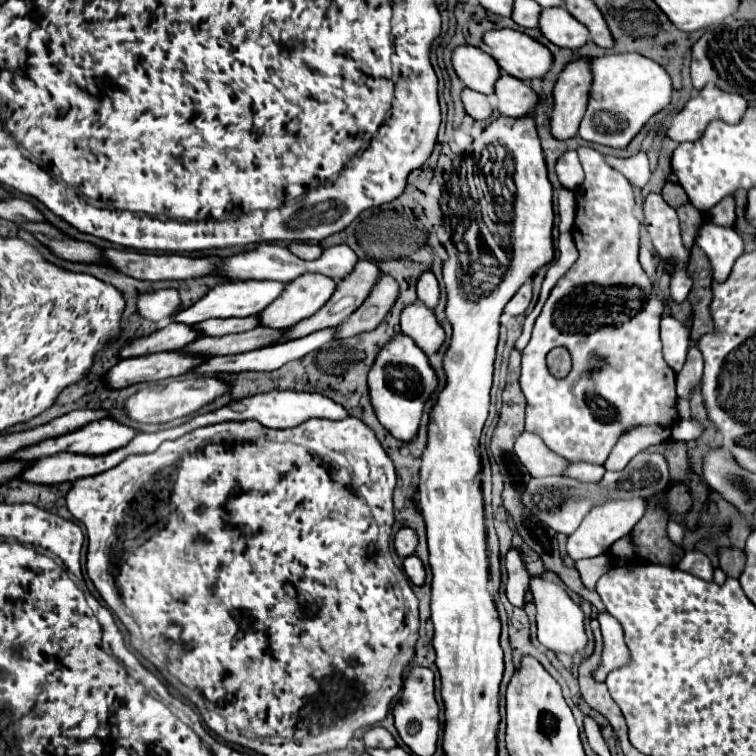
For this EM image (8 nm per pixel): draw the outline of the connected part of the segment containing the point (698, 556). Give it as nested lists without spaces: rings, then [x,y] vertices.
[[[694,550],[694,552],[686,552],[682,562],[678,564],[678,568],[682,572],[690,572],[702,580],[712,580],[712,574],[714,574],[714,568],[710,564],[710,560],[706,558],[706,554]]]

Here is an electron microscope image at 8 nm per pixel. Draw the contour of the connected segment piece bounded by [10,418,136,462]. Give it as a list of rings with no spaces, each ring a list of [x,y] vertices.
[[[104,418],[104,420],[96,420],[96,422],[90,422],[74,432],[68,432],[68,434],[62,434],[62,436],[54,436],[54,438],[46,438],[38,444],[32,444],[32,446],[26,446],[22,448],[22,452],[14,452],[10,458],[12,460],[20,460],[20,462],[34,462],[38,458],[44,458],[44,456],[50,456],[50,454],[58,454],[58,452],[72,452],[72,454],[86,454],[86,456],[100,456],[100,454],[108,454],[116,448],[122,448],[126,446],[132,438],[136,436],[136,432],[128,426],[122,426],[118,424],[116,420],[110,420],[110,418]]]

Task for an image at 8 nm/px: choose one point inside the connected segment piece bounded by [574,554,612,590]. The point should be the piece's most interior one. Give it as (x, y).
(590, 570)

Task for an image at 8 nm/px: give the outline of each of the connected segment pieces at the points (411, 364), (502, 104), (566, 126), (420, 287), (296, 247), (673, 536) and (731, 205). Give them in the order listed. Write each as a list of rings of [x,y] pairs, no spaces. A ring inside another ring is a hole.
[[[398,334],[384,344],[376,354],[368,372],[368,394],[380,424],[398,440],[412,440],[418,432],[424,402],[436,390],[436,374],[428,364],[426,354],[406,334]]]
[[[506,72],[500,74],[494,86],[496,96],[496,110],[502,116],[518,118],[524,114],[530,114],[536,108],[536,94],[530,86],[516,80],[514,76],[506,76]]]
[[[588,60],[570,62],[558,76],[552,96],[554,110],[550,114],[550,134],[556,140],[568,140],[578,134],[578,124],[586,112],[586,94],[590,92],[592,76]]]
[[[428,270],[428,272],[422,272],[418,276],[418,282],[416,282],[416,294],[418,298],[428,306],[428,308],[434,308],[436,302],[438,302],[438,294],[440,294],[440,288],[438,288],[438,280],[436,276]]]
[[[294,242],[290,244],[290,252],[296,254],[302,260],[318,260],[322,254],[322,248],[318,244],[306,244],[306,242]]]
[[[670,521],[667,525],[667,534],[670,538],[670,542],[674,544],[674,546],[678,546],[678,548],[682,548],[682,544],[684,544],[684,532],[681,526],[675,521]]]
[[[734,194],[726,196],[722,202],[718,202],[708,214],[706,214],[706,220],[712,222],[712,224],[718,224],[718,226],[732,226],[734,224],[734,208],[736,208],[736,202],[734,202]]]

